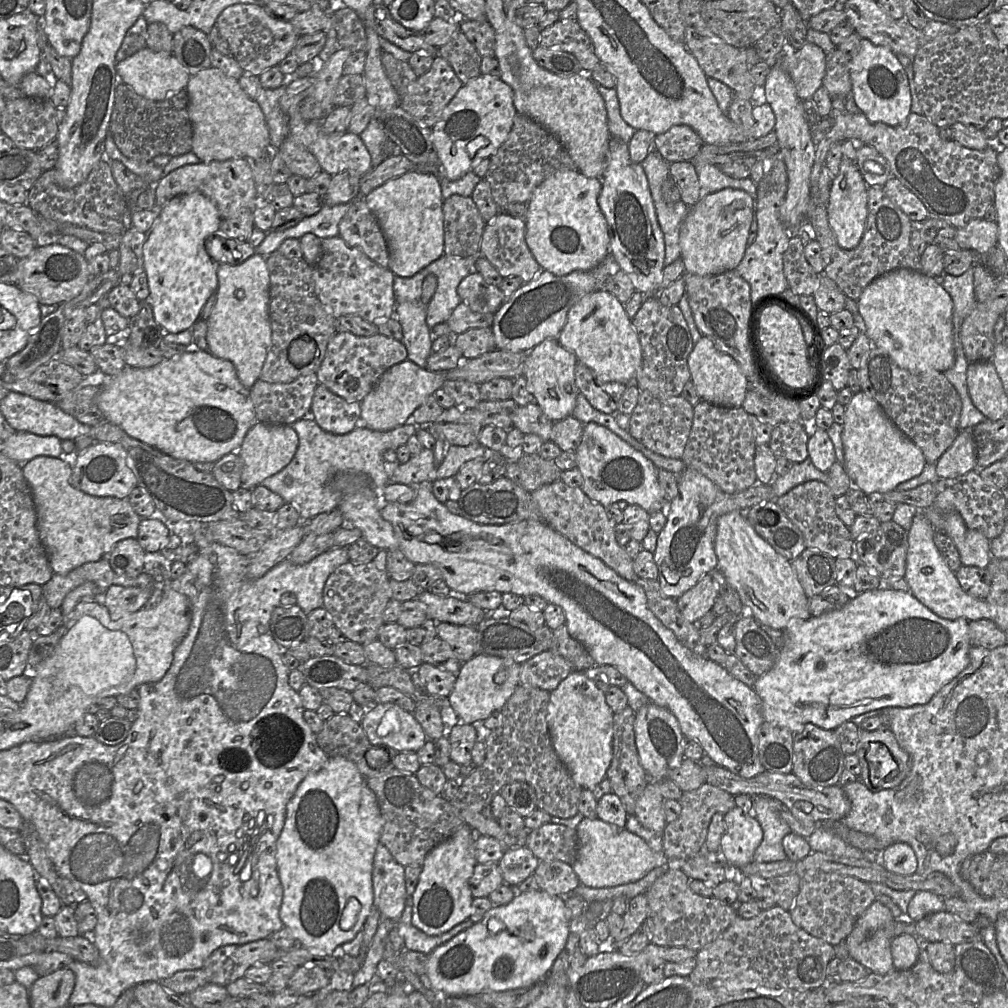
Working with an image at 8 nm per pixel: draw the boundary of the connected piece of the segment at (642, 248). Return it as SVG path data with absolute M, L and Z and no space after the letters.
M611 138L607 151L604 173L601 177L602 189L598 197L599 207L604 214L610 234L610 256L616 261L618 269L628 274L635 289L646 297L652 295L659 287L665 267L665 241L659 225L653 198L649 189L647 176L640 163L630 158L628 144Z

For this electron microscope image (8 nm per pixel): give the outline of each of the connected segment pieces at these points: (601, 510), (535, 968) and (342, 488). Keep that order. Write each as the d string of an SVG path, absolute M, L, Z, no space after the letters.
M561 480L546 484L532 493L532 499L541 516L549 526L567 537L572 543L599 558L621 577L634 582L633 559L616 539L616 522L609 516L605 506L590 499L580 487L571 487Z
M542 890L517 893L510 903L493 906L480 921L438 946L429 955L426 980L432 989L456 997L528 988L541 982L550 972L566 945L571 919L562 896L553 896Z
M310 416L294 422L291 426L299 439L295 456L281 471L265 478L261 485L280 495L286 503L295 505L302 521L309 521L318 514L338 508L343 497L360 484L360 480L367 481L380 495L388 483L416 487L423 481L434 482L437 479L455 477L464 463L482 458L487 448L480 442L468 446L450 445L440 466L435 466L434 452L423 448L418 455L400 464L385 461L384 453L387 450L396 451L398 447L406 444L420 426L413 422L384 432L372 430L360 422L347 434L326 432Z

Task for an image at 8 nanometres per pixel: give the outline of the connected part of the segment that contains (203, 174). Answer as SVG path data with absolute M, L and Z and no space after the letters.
M246 158L225 161L187 164L163 176L156 185L156 206L160 210L171 199L192 192L210 198L217 206L222 219L231 218L242 210L254 209L260 202L259 189Z

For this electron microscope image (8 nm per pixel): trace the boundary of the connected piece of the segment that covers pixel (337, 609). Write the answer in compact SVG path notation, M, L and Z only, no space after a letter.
M347 562L336 568L328 577L323 589L323 607L330 614L334 626L339 629L347 640L359 644L367 644L378 638L379 629L384 624L383 613L392 598L387 571L379 570L372 562L353 564Z

